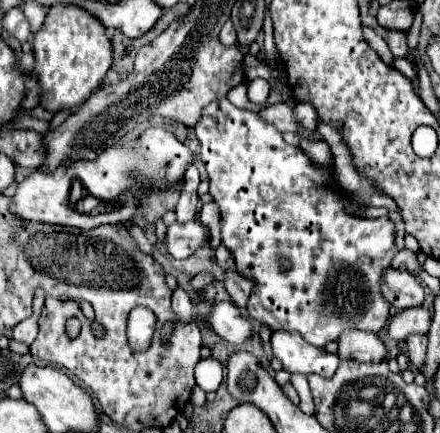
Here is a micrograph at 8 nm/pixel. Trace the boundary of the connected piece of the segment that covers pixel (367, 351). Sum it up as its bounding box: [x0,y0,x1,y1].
[336,330,386,362]

